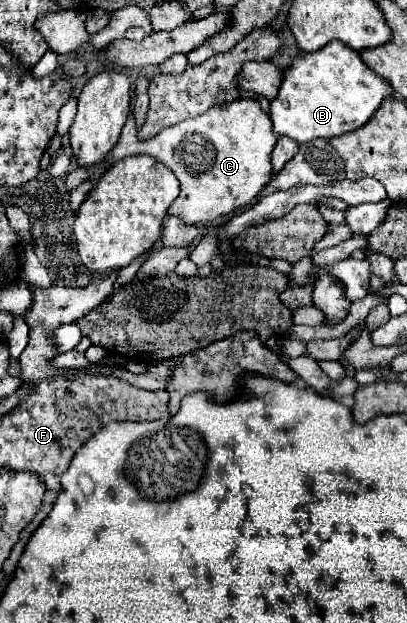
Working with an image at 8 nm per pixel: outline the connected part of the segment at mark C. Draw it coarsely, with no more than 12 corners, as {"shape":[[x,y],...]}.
{"shape":[[255,98],[137,138],[130,114],[107,160],[151,154],[181,182],[167,214],[207,224],[255,202],[277,136]]}

